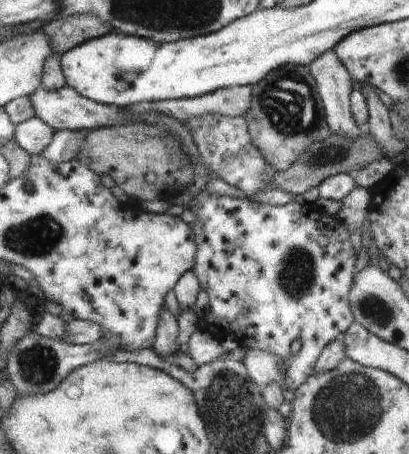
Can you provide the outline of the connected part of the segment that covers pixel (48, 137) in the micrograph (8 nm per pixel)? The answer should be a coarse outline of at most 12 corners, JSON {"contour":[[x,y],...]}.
{"contour":[[39,116],[17,126],[17,141],[41,156],[56,130]]}

